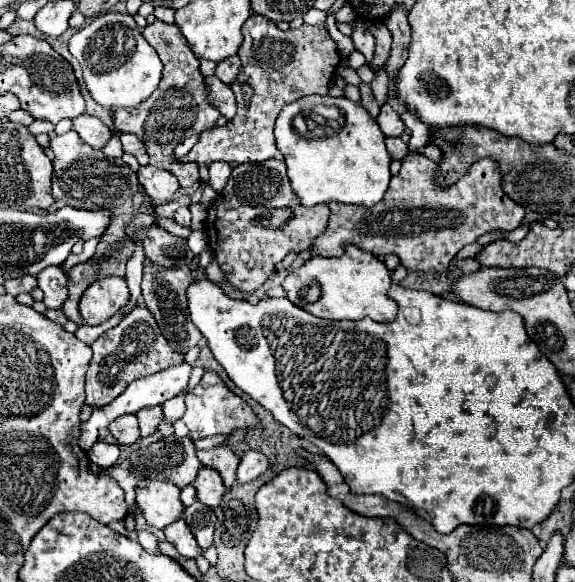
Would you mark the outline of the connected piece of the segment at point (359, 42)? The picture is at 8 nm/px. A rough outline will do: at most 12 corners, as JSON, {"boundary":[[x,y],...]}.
{"boundary":[[358,20],[352,32],[354,48],[364,54],[366,64],[374,56],[374,36]]}

